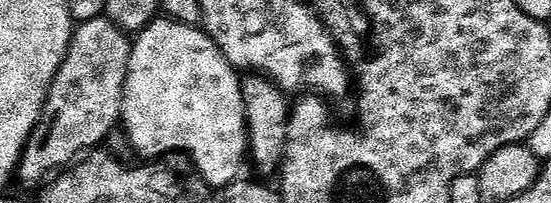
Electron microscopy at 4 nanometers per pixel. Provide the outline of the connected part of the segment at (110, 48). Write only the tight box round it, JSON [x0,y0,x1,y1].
[16,16,131,186]

